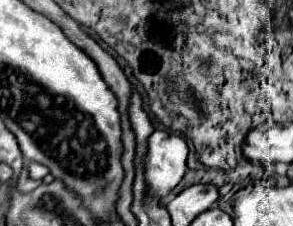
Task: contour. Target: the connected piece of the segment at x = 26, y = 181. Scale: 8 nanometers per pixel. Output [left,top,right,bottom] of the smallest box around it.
[19,161,41,191]

